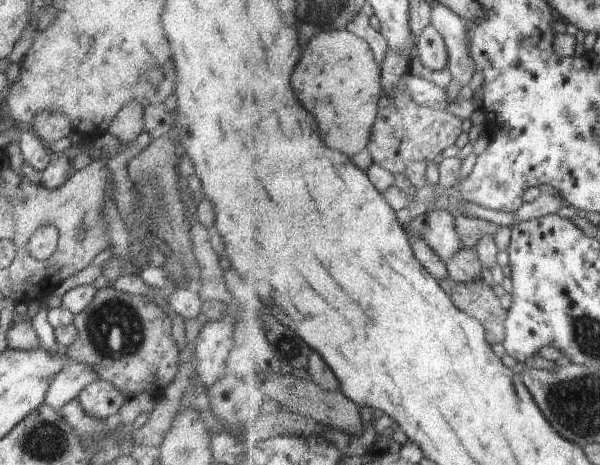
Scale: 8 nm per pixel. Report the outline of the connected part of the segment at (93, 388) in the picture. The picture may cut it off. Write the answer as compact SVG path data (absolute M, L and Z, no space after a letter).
M101 379L87 384L77 397L86 414L103 423L116 415L125 400L124 395L112 383Z

